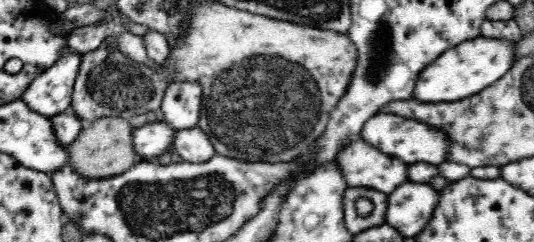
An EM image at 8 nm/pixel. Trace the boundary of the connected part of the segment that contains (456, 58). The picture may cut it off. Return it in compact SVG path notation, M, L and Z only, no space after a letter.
M479 36L476 39L463 41L460 45L445 51L418 76L413 97L423 103L433 103L433 101L441 103L481 93L483 89L509 74L516 62L516 51L517 43L493 36Z

